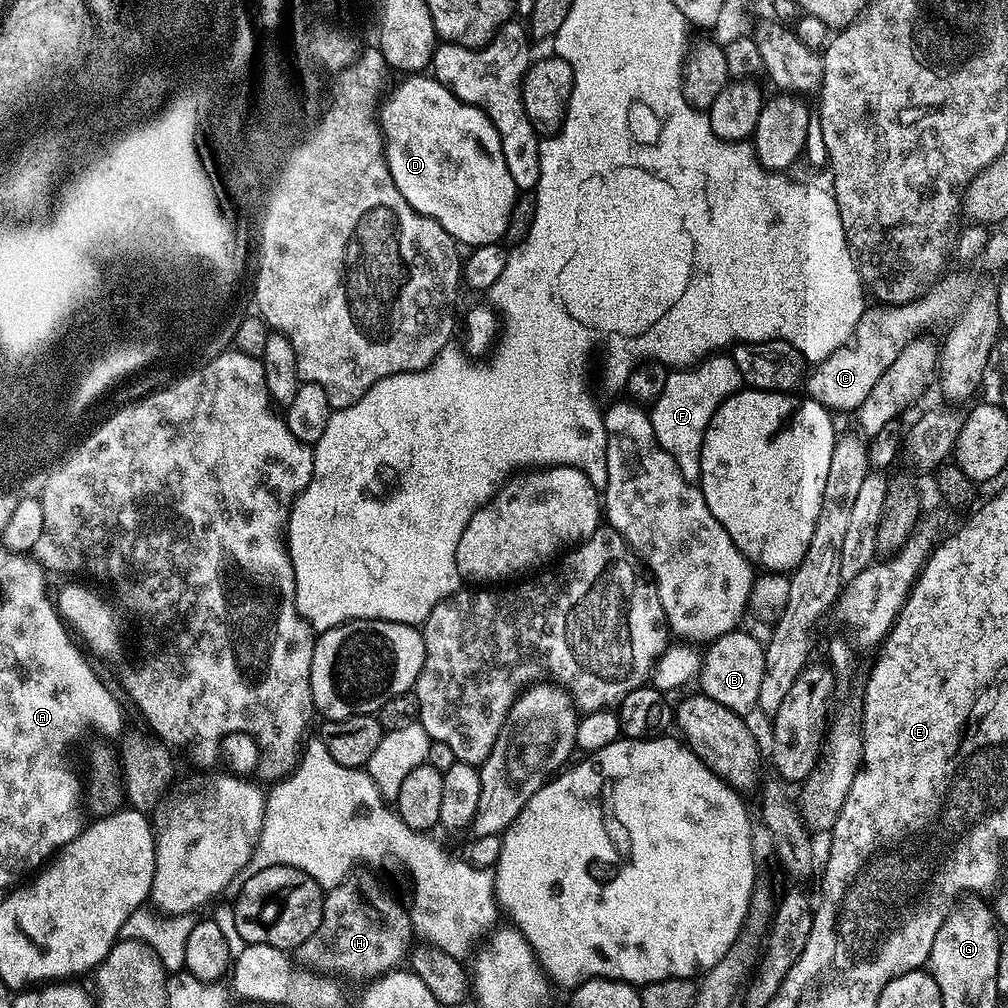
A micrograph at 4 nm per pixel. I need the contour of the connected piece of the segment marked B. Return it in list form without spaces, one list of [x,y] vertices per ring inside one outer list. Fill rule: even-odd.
[[[730,631],[709,645],[710,650],[703,657],[698,685],[703,695],[714,698],[714,702],[726,706],[726,710],[734,710],[740,716],[747,717],[748,711],[758,705],[758,690],[762,687],[764,673],[765,645],[761,641],[759,644],[750,633],[740,631]]]

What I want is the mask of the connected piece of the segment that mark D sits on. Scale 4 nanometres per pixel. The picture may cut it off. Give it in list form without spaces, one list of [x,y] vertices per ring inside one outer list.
[[[412,74],[401,80],[404,81],[383,97],[378,108],[380,134],[384,138],[384,158],[388,163],[390,178],[394,178],[394,186],[398,186],[398,194],[402,194],[402,198],[406,198],[406,202],[410,202],[418,214],[438,221],[442,230],[456,239],[457,245],[468,244],[469,249],[474,249],[501,243],[510,228],[518,189],[514,178],[510,178],[494,122],[490,122],[481,108],[464,104],[452,93],[452,89],[440,84],[431,75]]]

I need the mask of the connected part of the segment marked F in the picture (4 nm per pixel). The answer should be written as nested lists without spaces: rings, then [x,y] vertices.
[[[713,354],[690,368],[669,371],[666,387],[662,389],[662,394],[658,394],[658,398],[651,401],[650,415],[656,440],[662,446],[662,450],[666,450],[666,454],[670,454],[670,458],[674,458],[682,478],[693,482],[699,481],[700,447],[702,438],[706,434],[706,426],[710,426],[710,418],[714,418],[718,406],[722,406],[722,402],[726,402],[726,398],[741,391],[741,388],[742,381],[738,374],[738,366],[734,366],[731,355],[728,354]]]

